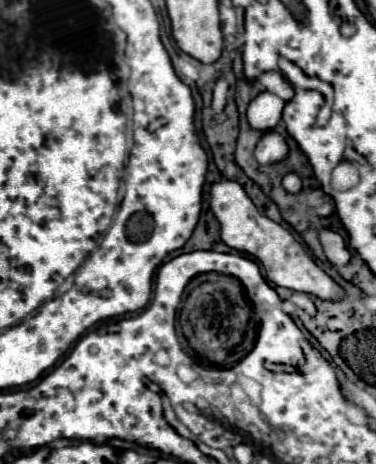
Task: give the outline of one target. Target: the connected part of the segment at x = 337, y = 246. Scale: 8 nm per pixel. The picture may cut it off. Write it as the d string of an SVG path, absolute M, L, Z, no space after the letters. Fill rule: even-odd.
M321 231L319 235L321 239L321 245L323 245L323 251L325 251L325 257L335 265L335 267L343 267L349 263L349 249L343 241L343 237L335 231Z

